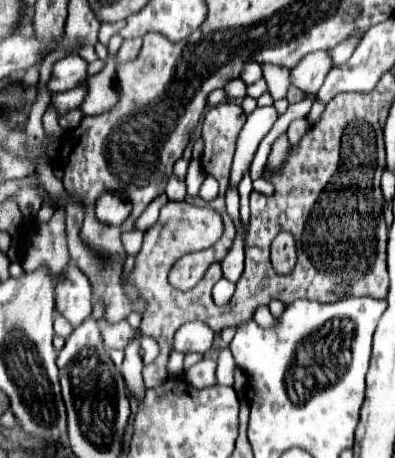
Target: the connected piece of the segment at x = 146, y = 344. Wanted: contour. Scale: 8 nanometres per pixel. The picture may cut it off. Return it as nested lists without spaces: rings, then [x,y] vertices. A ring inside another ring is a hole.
[[[140,338],[140,354],[142,354],[142,360],[144,364],[150,364],[156,360],[160,348],[158,348],[158,342],[154,338]]]

